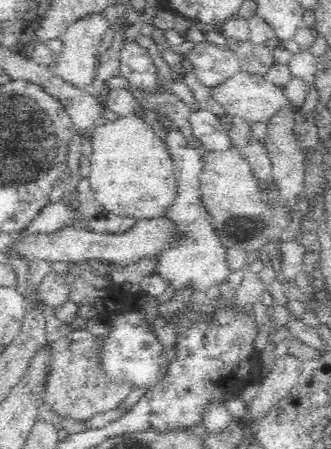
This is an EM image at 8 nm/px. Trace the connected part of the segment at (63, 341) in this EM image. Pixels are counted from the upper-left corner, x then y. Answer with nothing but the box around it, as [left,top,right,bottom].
[45,329,134,422]

